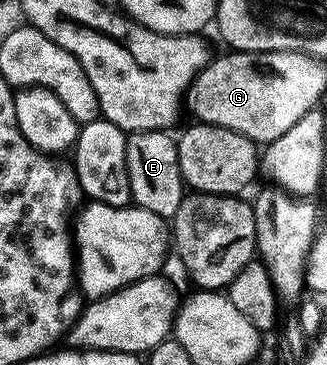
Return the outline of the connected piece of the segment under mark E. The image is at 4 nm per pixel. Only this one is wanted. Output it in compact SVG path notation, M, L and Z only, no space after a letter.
M152 129L142 133L129 133L125 139L127 147L127 175L133 196L132 204L160 217L171 219L179 211L181 198L187 189L181 180L179 155L176 140L168 132Z

